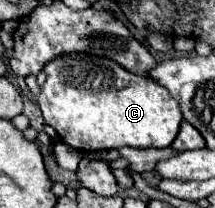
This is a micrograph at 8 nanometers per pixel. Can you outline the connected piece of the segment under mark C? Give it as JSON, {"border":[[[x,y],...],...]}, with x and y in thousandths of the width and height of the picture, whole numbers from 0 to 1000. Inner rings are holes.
{"border":[[[312,255],[228,293],[200,322],[200,351],[219,361],[219,389],[191,409],[172,495],[200,534],[209,591],[265,630],[284,678],[302,678],[358,726],[442,736],[563,707],[674,716],[684,697],[721,697],[749,716],[786,707],[833,639],[833,591],[851,582],[851,543],[833,534],[833,495],[814,495],[786,438],[702,370],[647,370],[498,274],[451,274],[414,255]]]}

